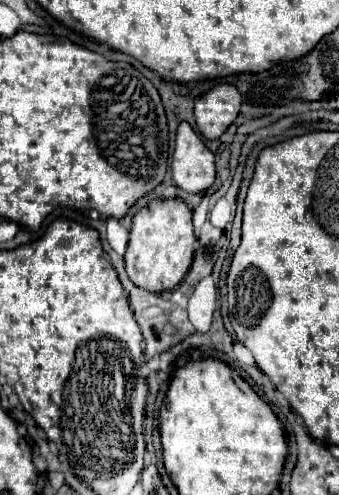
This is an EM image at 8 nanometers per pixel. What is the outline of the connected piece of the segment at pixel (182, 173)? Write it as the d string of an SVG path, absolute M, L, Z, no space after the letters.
M181 122L177 130L171 176L189 194L205 194L215 182L215 156L187 122Z

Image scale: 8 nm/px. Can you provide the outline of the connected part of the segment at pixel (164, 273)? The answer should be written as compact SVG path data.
M179 198L153 200L133 218L125 254L127 276L135 286L143 290L155 294L169 292L177 288L185 278L185 274L189 272L193 262L193 246L195 246L195 234L193 234L189 206Z

